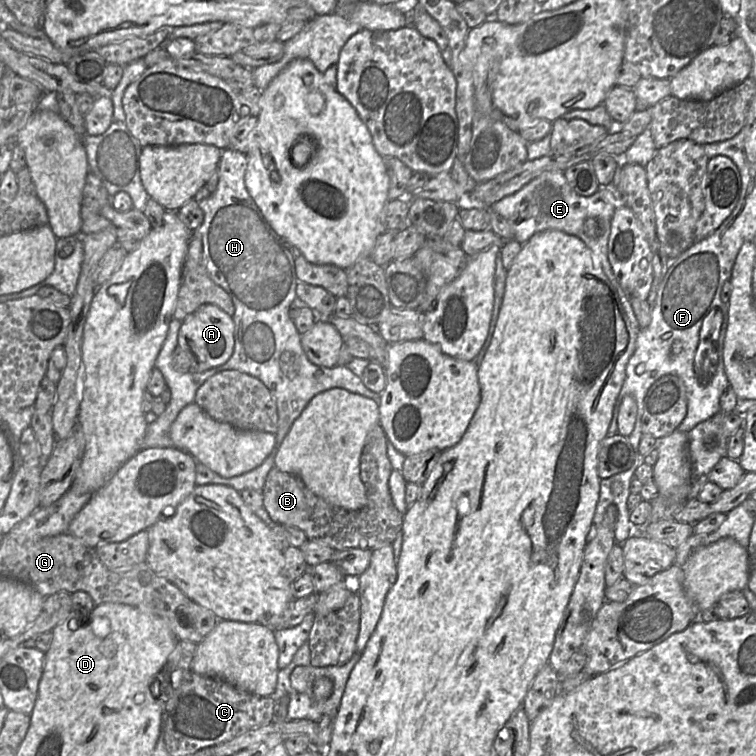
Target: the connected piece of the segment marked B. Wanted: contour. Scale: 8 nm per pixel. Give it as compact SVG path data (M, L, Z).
M377 424L368 432L360 457L360 477L367 496L367 503L362 509L349 511L334 506L310 491L300 478L276 467L268 473L261 491L263 508L274 523L296 527L305 533L308 540L335 551L349 548L376 550L391 545L402 529L404 514L395 507L389 491L388 482L392 471L387 454L387 437Z

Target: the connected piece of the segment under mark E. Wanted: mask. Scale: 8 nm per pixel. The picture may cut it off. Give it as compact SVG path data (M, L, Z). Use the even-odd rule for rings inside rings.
M551 170L542 173L517 192L502 198L492 204L491 207L496 213L510 222L514 230L514 239L521 244L527 242L534 234L546 230L559 230L569 235L577 236L598 258L603 272L613 285L616 288L621 288L614 277L613 270L608 260L608 240L611 231L611 221L619 204L614 193L604 188L604 186L605 185L600 184L598 191L593 195L581 196L570 187L563 171Z

